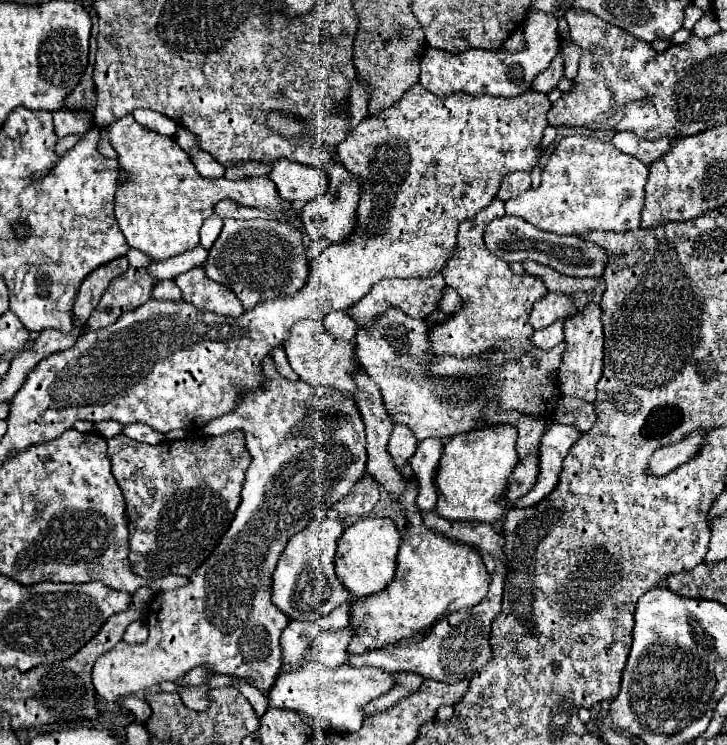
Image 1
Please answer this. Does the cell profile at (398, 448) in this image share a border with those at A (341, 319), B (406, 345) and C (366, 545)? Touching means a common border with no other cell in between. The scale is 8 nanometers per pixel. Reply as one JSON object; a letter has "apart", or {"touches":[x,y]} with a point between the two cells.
{"A":"apart","B":{"touches":[408,430]},"C":"apart"}

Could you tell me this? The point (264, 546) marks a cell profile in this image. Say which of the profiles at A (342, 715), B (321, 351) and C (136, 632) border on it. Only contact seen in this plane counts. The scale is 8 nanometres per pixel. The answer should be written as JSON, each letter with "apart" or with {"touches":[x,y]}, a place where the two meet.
{"A":{"touches":[274,680]},"B":{"touches":[307,382]},"C":{"touches":[142,641]}}

